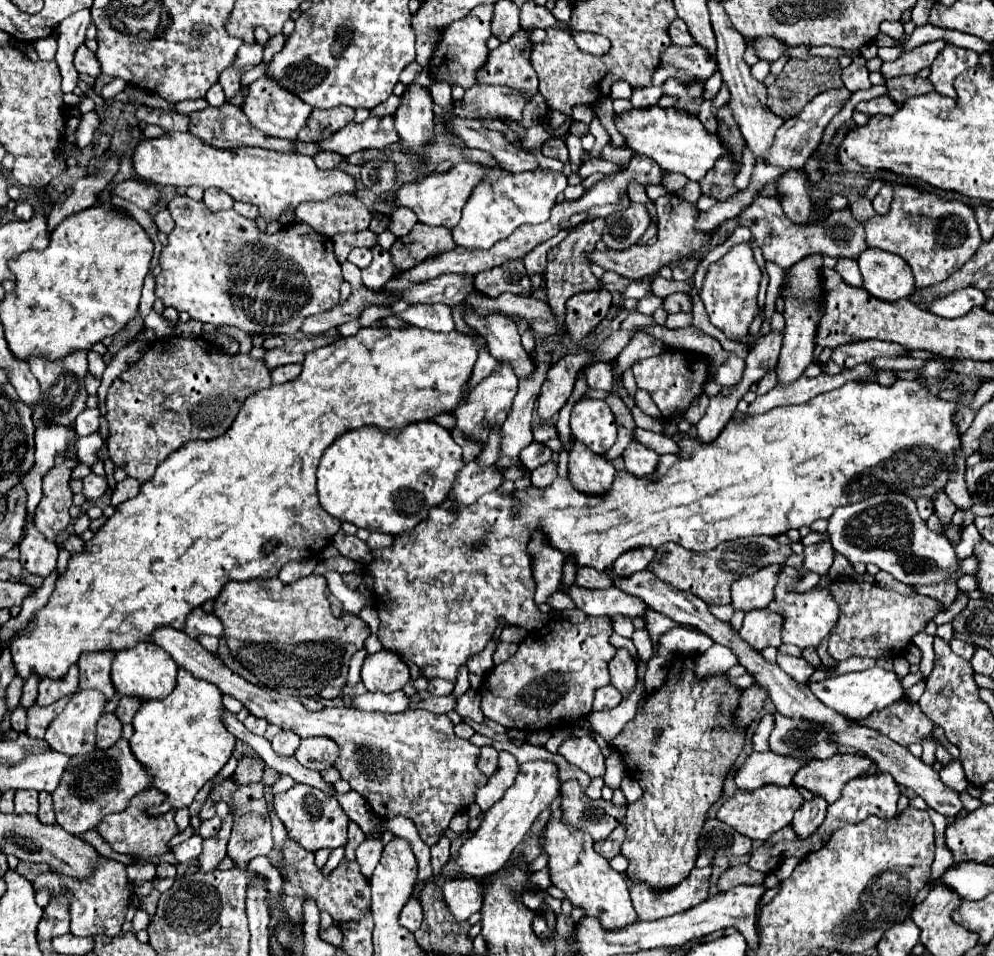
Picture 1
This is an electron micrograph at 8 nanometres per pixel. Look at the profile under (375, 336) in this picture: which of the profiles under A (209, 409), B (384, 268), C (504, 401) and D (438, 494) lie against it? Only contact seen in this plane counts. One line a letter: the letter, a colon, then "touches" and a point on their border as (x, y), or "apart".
A: touches (207, 439)
B: apart
C: touches (457, 405)
D: touches (337, 438)

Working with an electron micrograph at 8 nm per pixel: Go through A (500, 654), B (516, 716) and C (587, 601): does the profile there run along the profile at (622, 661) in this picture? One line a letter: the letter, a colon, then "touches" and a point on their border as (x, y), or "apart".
A: apart
B: touches (608, 666)
C: apart

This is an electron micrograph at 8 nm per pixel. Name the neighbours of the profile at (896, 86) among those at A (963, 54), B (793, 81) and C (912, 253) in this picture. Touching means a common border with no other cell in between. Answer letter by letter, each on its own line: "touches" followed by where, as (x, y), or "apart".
A: touches (931, 83)
B: apart
C: apart

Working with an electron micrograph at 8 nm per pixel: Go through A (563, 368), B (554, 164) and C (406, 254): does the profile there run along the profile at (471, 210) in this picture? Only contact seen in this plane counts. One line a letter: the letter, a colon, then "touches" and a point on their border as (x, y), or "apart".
A: apart
B: touches (550, 169)
C: touches (453, 237)

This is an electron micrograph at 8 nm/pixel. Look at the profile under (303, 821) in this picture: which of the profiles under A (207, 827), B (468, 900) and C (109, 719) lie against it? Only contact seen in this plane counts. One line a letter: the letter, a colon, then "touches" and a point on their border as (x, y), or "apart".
A: apart
B: apart
C: apart

